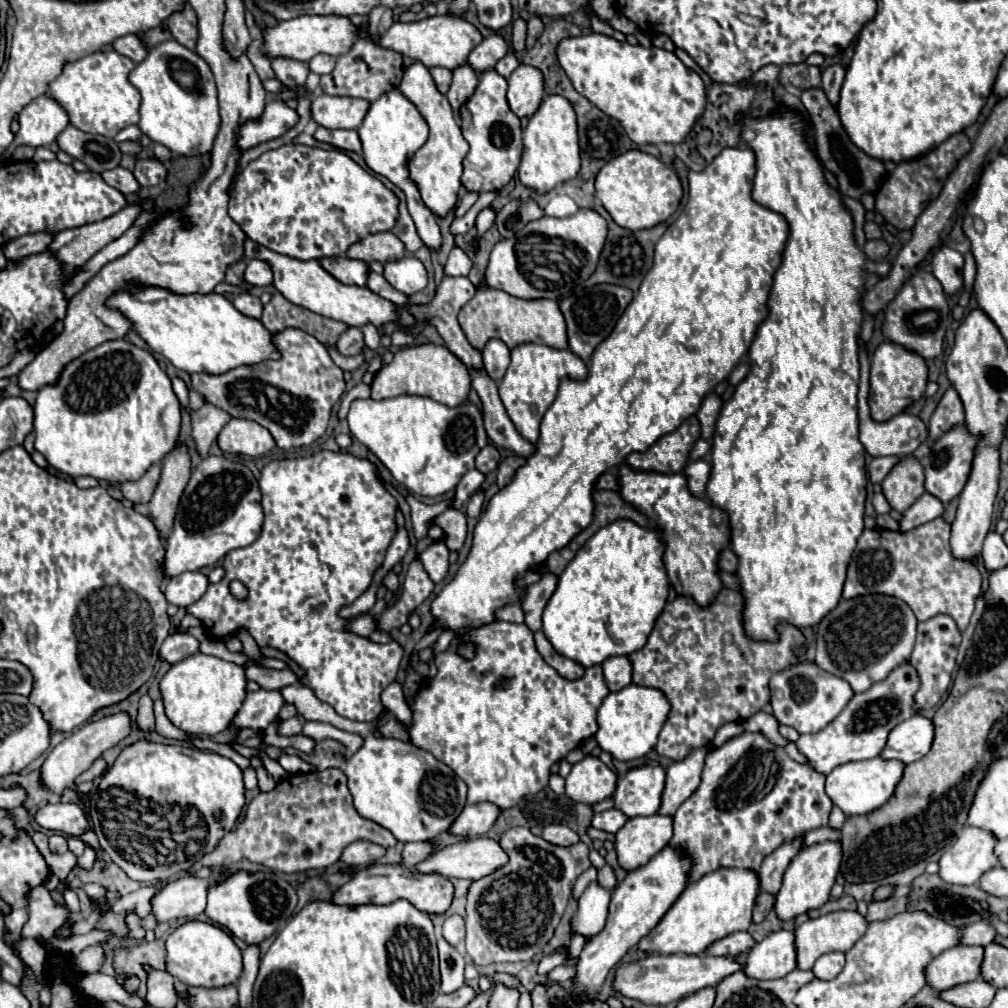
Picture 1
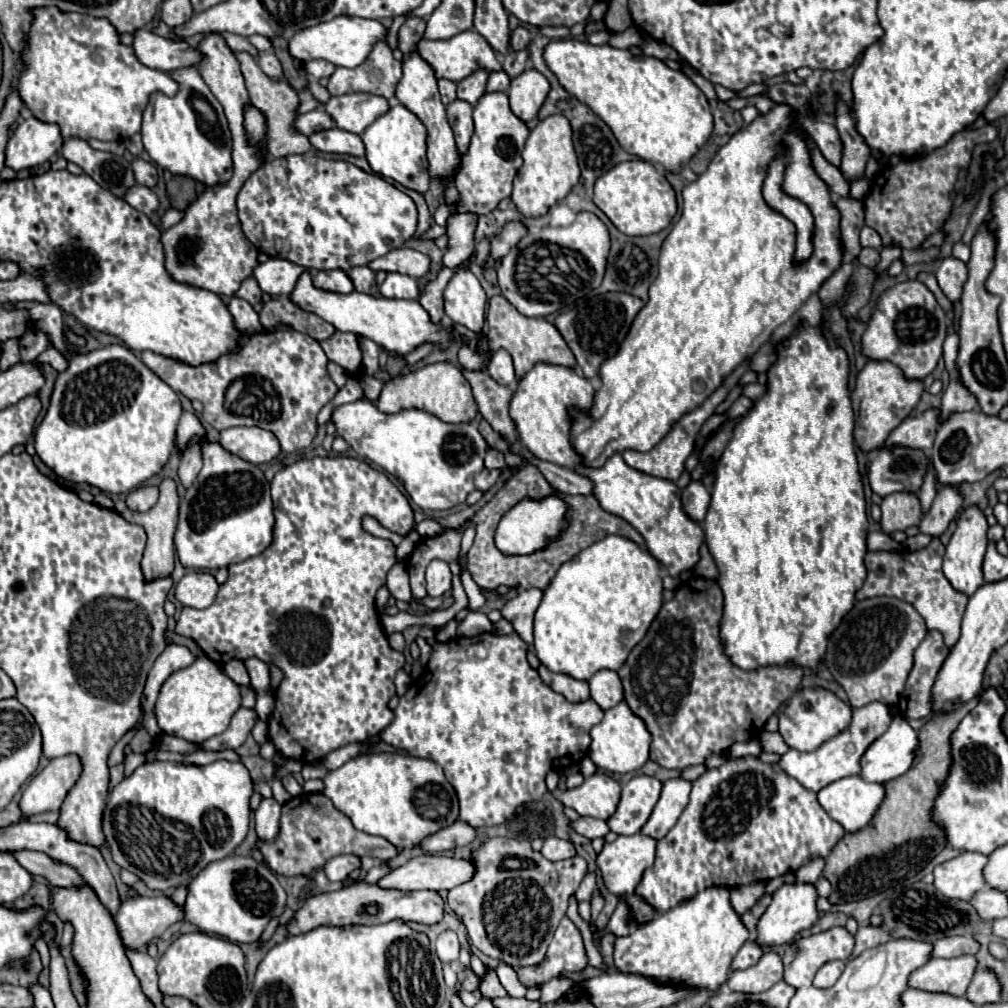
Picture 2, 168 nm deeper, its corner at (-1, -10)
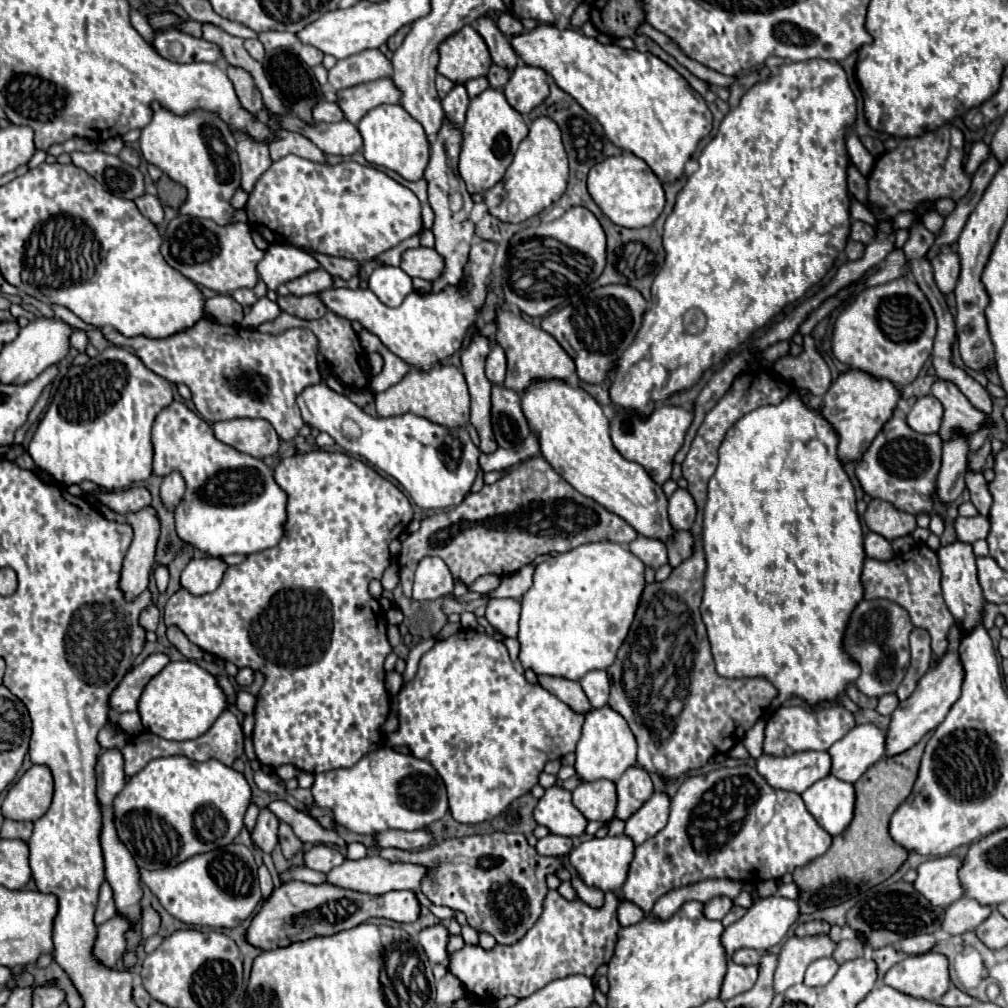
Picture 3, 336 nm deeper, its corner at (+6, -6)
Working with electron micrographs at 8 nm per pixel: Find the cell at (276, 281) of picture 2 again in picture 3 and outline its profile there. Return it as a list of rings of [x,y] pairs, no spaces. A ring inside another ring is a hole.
[[[272,244],[258,262],[258,276],[268,290],[276,290],[280,284],[286,284],[316,268],[320,268],[320,264],[312,254],[306,254],[294,246]]]

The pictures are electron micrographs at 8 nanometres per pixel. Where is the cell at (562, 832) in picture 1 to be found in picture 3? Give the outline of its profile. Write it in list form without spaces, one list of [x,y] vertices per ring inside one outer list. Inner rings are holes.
[[[548,834],[546,838],[538,840],[536,850],[542,856],[568,856],[570,850],[572,850],[572,840],[568,836]]]

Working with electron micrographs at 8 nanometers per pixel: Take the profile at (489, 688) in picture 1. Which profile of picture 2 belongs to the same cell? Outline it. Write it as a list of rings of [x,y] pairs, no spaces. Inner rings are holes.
[[[485,632],[479,636],[457,636],[447,644],[433,644],[427,670],[401,696],[395,720],[381,732],[383,742],[405,750],[409,756],[437,762],[459,798],[459,820],[473,828],[503,824],[527,802],[537,802],[547,792],[545,774],[553,768],[571,766],[587,756],[589,730],[601,722],[603,710],[593,702],[571,704],[541,682],[537,670],[527,662],[527,644],[511,636]]]

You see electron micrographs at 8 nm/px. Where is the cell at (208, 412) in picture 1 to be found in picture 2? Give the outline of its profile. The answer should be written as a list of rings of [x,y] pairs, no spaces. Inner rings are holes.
[[[195,440],[195,444],[189,446],[189,448],[185,450],[185,454],[181,456],[179,482],[181,482],[185,488],[189,488],[189,486],[193,484],[193,480],[197,478],[199,470],[201,470],[201,448],[199,448],[199,444],[197,444],[197,440]]]

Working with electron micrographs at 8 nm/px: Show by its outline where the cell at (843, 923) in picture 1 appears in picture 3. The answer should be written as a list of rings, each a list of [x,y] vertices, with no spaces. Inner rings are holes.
[[[816,934],[816,936],[792,936],[782,944],[782,950],[778,954],[778,966],[774,974],[774,990],[784,992],[786,988],[800,984],[804,980],[804,972],[810,962],[832,956],[836,950],[836,944],[828,934]]]

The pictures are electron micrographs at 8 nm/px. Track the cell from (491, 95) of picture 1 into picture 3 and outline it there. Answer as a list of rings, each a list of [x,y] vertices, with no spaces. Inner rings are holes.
[[[488,88],[484,90],[482,94],[478,94],[476,98],[470,100],[470,106],[468,106],[468,112],[466,112],[466,120],[464,120],[464,126],[462,126],[462,152],[460,152],[460,176],[462,180],[466,182],[466,188],[470,194],[484,194],[486,190],[490,190],[490,186],[498,184],[506,172],[506,168],[510,166],[516,150],[518,150],[518,144],[526,138],[528,134],[528,126],[522,118],[520,112],[516,112],[508,102],[506,102],[506,96],[502,90],[498,88]]]

